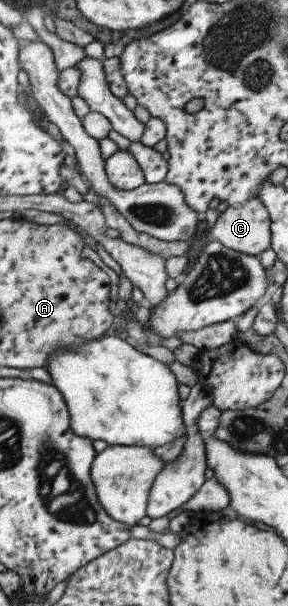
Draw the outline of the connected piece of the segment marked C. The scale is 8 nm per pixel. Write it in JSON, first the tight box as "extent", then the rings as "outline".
{"extent":[208,196,270,256],"outline":[[[255,196],[242,205],[228,205],[208,235],[228,249],[258,256],[270,247],[270,222],[264,204]]]}

